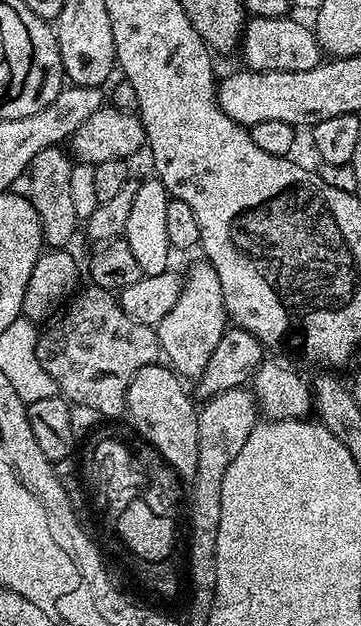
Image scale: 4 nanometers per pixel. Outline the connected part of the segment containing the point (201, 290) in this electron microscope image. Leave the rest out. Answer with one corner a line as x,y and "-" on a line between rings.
198,258
190,266
189,273
184,273
181,293
175,306
167,310
155,327
168,367
182,378
196,378
205,373
211,354
215,354
215,345
219,338
223,338
227,327
223,286
219,286
219,274
215,274
215,266
211,266
204,258

